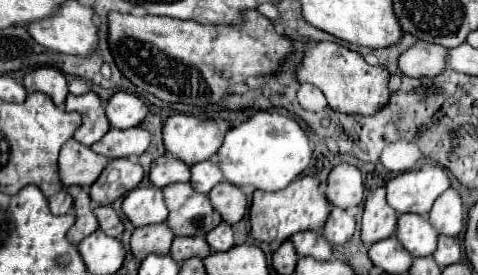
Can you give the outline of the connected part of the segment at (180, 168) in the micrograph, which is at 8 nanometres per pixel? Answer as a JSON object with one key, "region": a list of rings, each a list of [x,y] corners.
{"region":[[[163,154],[161,158],[157,158],[151,164],[149,180],[153,186],[165,188],[165,186],[175,184],[175,182],[189,182],[189,178],[191,178],[189,166],[177,158],[169,156],[169,154]]]}

